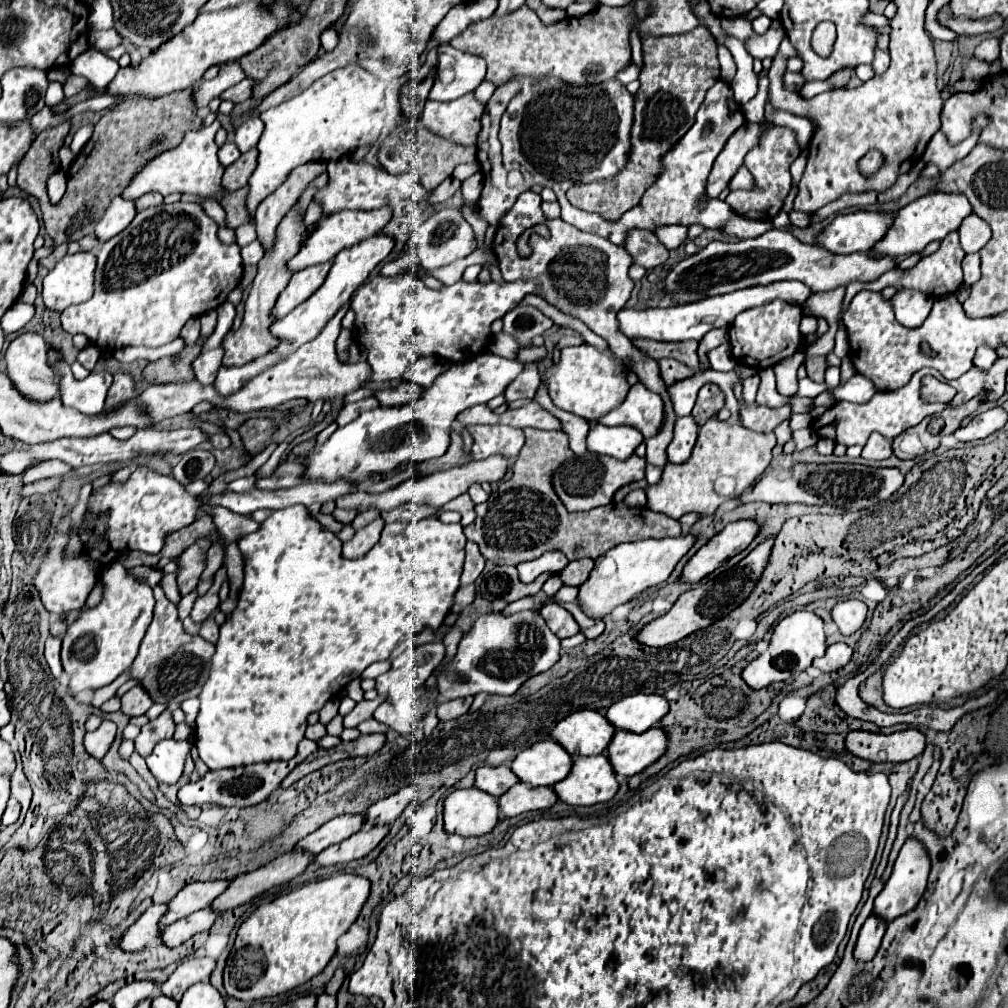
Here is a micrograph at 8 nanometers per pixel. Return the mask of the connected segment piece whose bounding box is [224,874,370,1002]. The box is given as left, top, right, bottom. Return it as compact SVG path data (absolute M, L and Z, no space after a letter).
M336 874L304 884L272 902L260 904L238 928L234 950L224 968L224 988L238 1000L262 1000L284 994L318 976L338 948L338 938L360 916L370 896L370 880L358 874Z

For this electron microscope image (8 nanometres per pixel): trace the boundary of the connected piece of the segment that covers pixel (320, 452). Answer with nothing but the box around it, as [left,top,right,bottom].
[306,352,526,482]

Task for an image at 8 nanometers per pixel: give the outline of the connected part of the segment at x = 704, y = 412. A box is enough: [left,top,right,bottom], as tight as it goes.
[692,384,724,426]

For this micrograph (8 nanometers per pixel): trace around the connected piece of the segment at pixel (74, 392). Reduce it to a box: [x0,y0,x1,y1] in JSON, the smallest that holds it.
[54,358,112,414]

